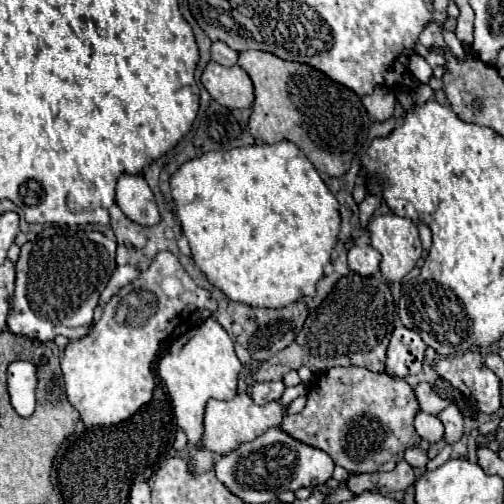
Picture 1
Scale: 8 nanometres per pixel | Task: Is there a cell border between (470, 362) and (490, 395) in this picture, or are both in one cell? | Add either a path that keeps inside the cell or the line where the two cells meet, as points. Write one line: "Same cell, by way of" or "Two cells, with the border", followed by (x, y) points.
Same cell, by way of (478, 381), (482, 398)

